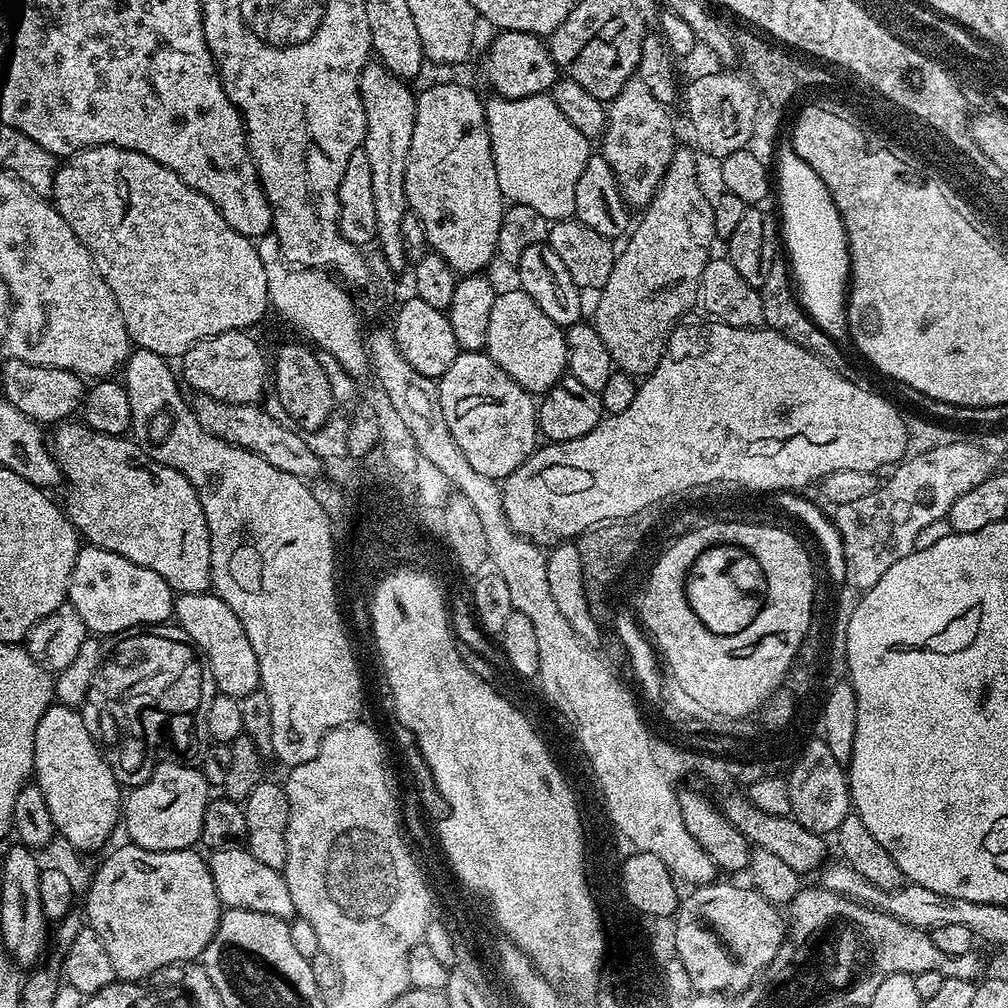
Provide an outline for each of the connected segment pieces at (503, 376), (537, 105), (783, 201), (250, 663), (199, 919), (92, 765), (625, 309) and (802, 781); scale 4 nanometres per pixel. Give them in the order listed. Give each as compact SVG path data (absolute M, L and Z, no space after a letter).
M487 351L461 352L454 358L454 362L450 362L450 370L446 370L446 374L440 376L438 387L446 426L450 426L450 434L454 442L458 442L458 450L466 454L466 462L470 462L470 466L474 466L478 474L486 474L486 478L503 482L536 451L538 447L537 401L533 393L518 386L518 382L514 382L514 378L510 378L510 374L506 374L506 370L502 370L502 366L498 366L498 362L494 362L494 358L490 358Z
M551 95L527 96L517 100L489 99L488 133L498 186L505 201L531 206L550 222L570 220L576 215L574 190L590 155L589 137L584 136L554 106Z
M791 146L777 147L774 152L774 192L780 195L780 212L778 211L778 227L782 233L782 248L790 265L790 275L794 281L794 291L811 320L830 337L831 340L844 342L848 334L848 285L852 259L848 253L848 235L844 229L842 218L838 214L838 206L834 206L834 198L830 190L814 174L814 170Z
M211 591L177 595L174 600L174 620L204 651L214 674L217 692L241 701L260 688L258 658L254 658L254 646L250 646L250 638L246 638L246 630L242 630L238 614L234 614L230 606L226 606L224 599Z
M124 842L124 845L121 848L116 848L112 853L109 854L108 857L105 858L104 861L100 864L100 869L97 870L96 873L92 876L92 885L88 888L88 916L86 912L86 920L91 928L96 931L98 934L98 938L102 938L102 946L106 946L106 954L110 954L110 966L114 966L114 974L116 975L116 980L120 982L140 982L136 980L144 980L147 981L151 976L155 974L158 970L162 970L163 968L169 968L171 964L187 964L189 962L195 961L197 958L203 957L204 951L206 950L206 946L210 943L210 941L214 938L214 934L216 933L216 927L220 924L220 918L222 915L222 905L220 903L220 899L218 898L218 890L214 886L214 878L212 877L212 871L208 869L208 860L205 857L200 857L196 850L192 848L183 848L182 850L170 850L169 852L151 852L150 850L142 850L138 845L133 844L131 842Z
M53 703L34 730L34 782L46 798L59 839L80 852L96 852L122 820L122 786L114 778L83 715L65 704Z
M680 146L672 153L672 161L654 198L648 203L647 208L643 209L641 216L644 217L641 218L640 225L637 228L635 225L630 235L623 241L624 249L621 247L616 253L614 270L610 270L606 286L599 289L597 295L600 297L596 300L594 320L596 332L601 336L613 365L633 378L643 378L656 369L660 364L668 336L683 317L680 315L692 303L697 303L702 270L710 259L708 251L712 248L712 239L717 239L718 236L716 209L710 196L708 200L707 194L700 189L700 184L696 181L697 153L693 152Z
M816 736L816 739L803 748L790 776L786 778L786 783L790 794L791 817L808 832L831 835L851 815L851 792L847 773L821 737Z

